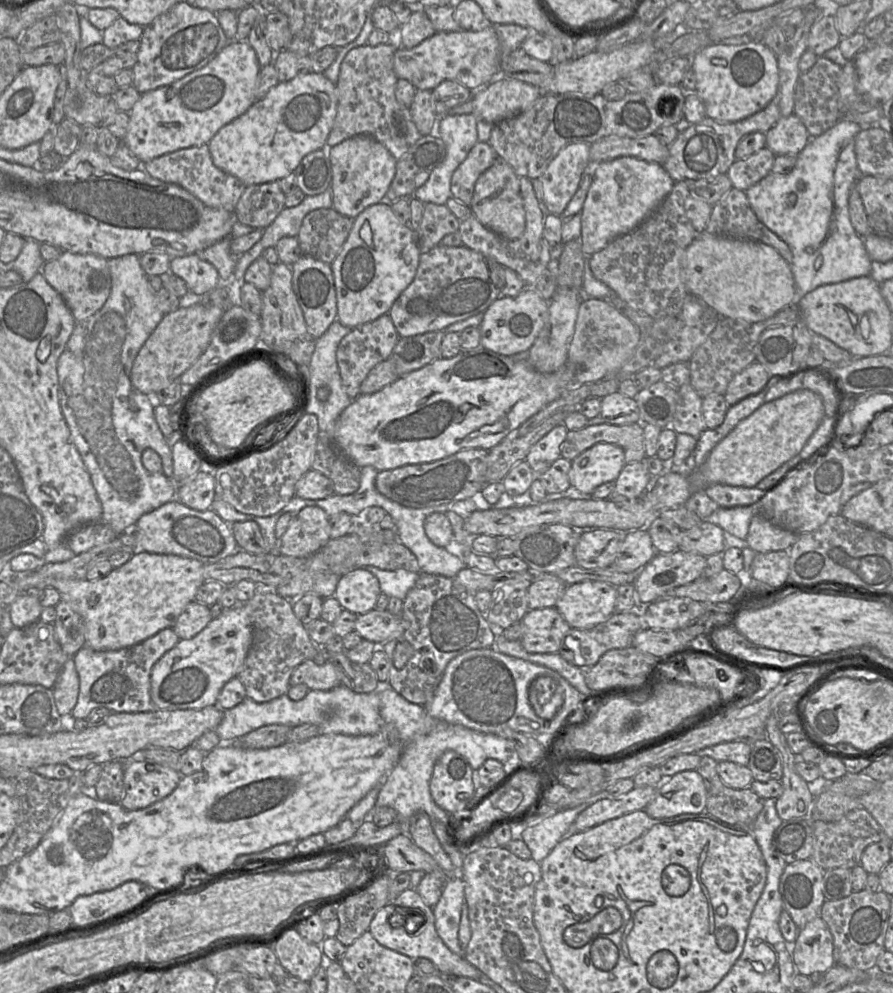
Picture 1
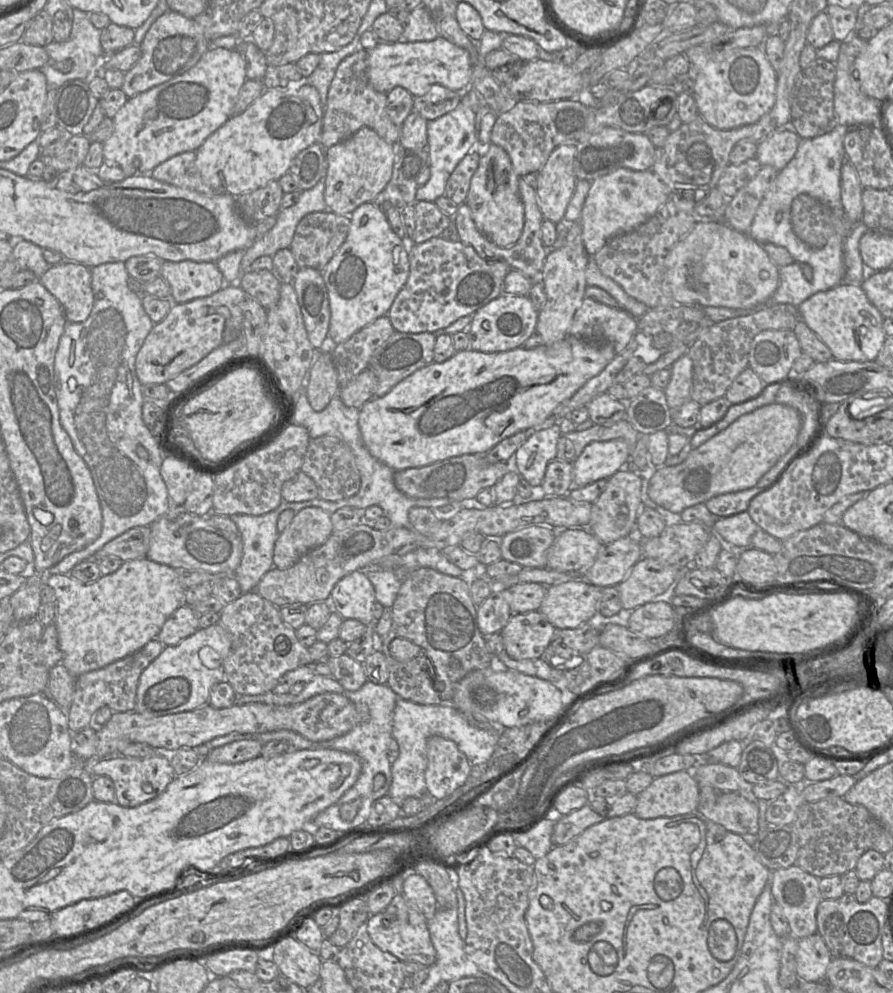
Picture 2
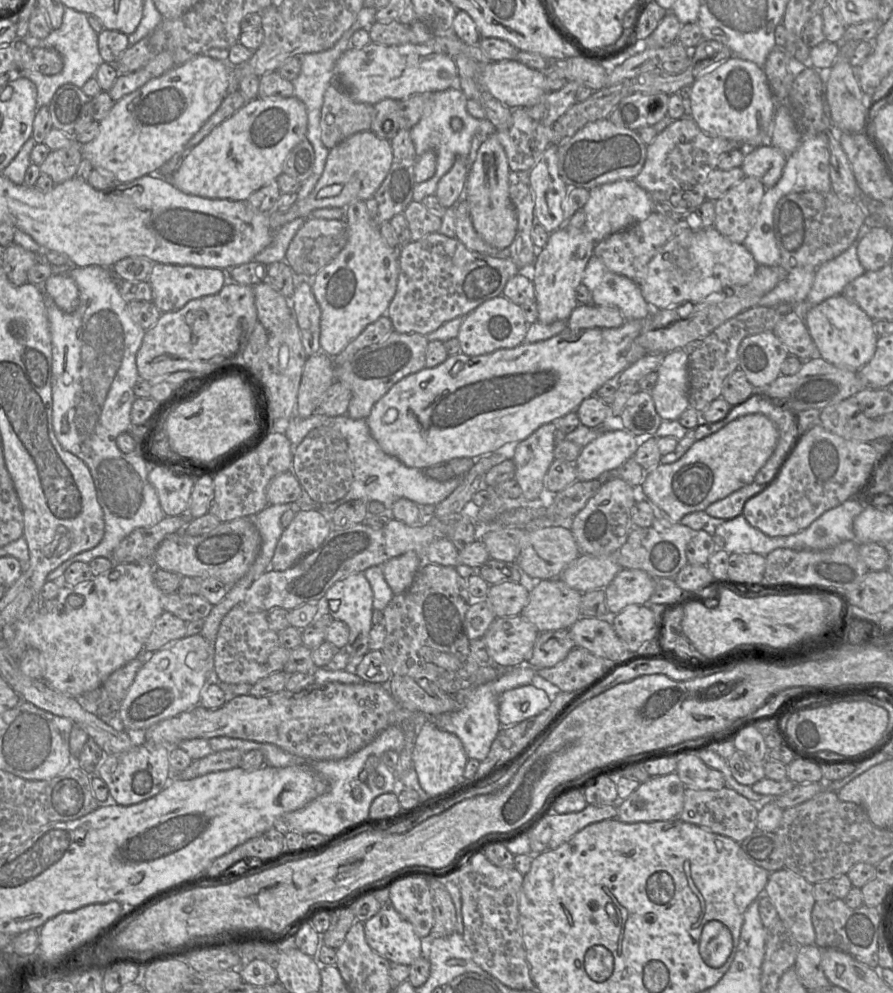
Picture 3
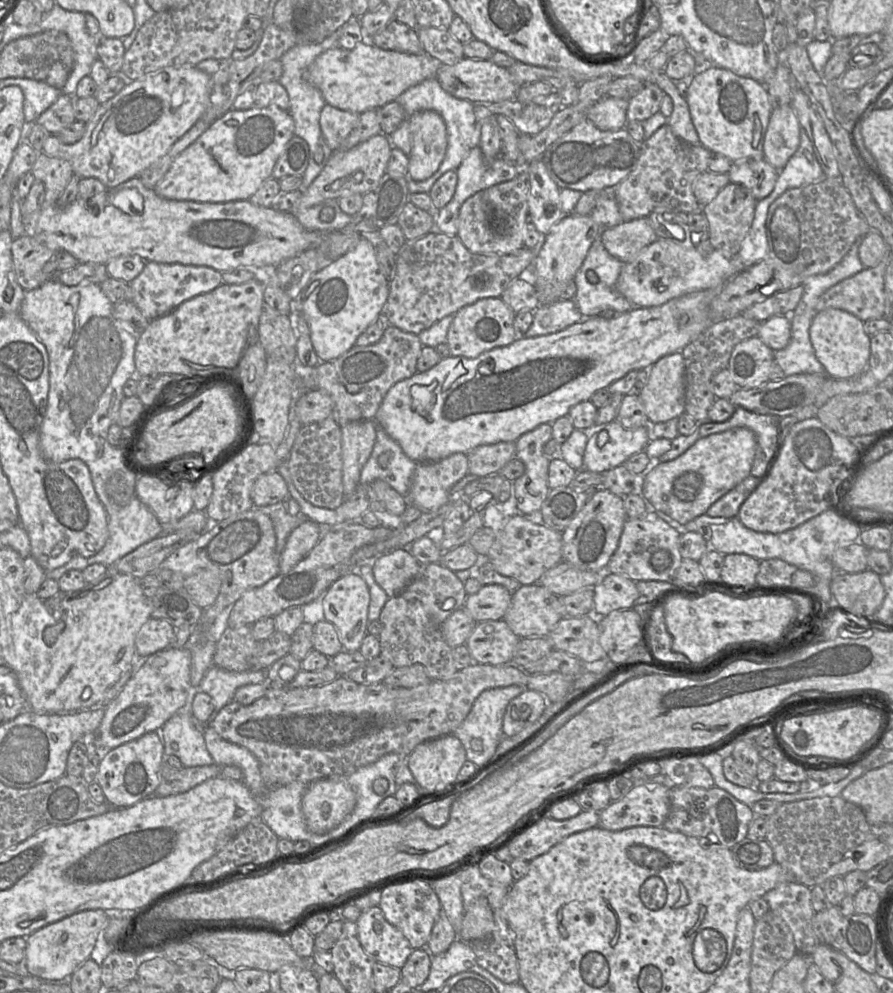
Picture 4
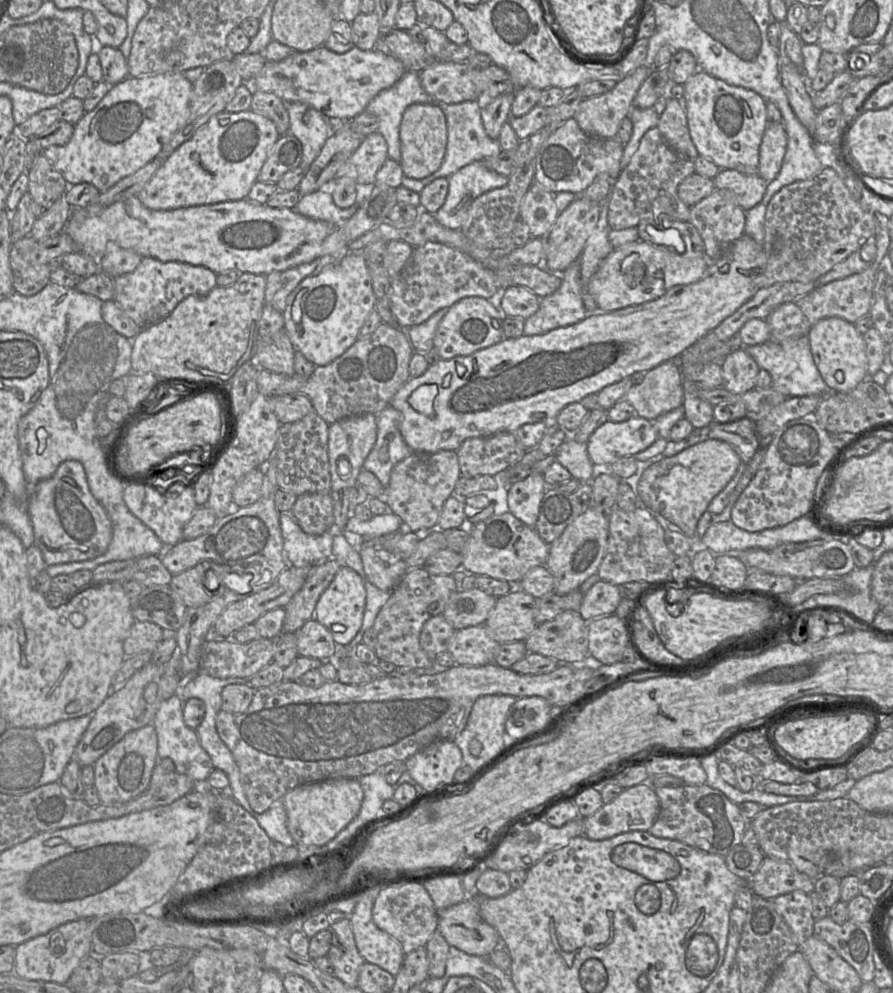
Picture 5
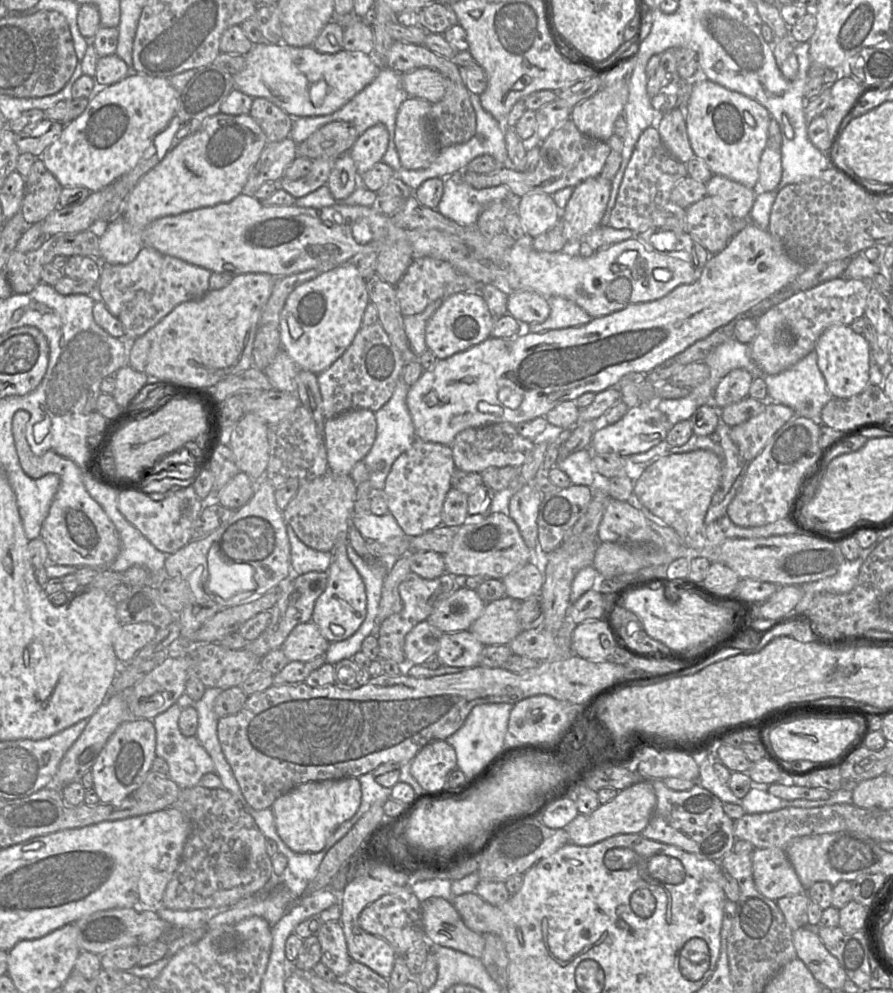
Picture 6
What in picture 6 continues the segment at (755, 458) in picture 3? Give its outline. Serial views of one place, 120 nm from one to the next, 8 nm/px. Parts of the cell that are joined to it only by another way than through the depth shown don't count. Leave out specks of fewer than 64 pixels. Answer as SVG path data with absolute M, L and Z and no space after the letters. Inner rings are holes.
M696 450L662 457L637 479L633 491L651 513L665 521L678 534L690 553L700 553L707 545L704 517L722 476L722 463L710 450Z

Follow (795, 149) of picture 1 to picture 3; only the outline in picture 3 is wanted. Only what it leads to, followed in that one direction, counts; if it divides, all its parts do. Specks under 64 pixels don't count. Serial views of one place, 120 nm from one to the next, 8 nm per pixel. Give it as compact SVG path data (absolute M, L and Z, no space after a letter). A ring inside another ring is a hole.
M769 143L747 148L741 169L745 177L758 179L766 189L773 187L780 179L787 156Z

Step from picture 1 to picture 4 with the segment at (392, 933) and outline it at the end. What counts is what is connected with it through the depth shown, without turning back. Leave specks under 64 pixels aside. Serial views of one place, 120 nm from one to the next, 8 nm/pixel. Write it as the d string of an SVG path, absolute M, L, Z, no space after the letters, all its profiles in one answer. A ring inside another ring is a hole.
M379 906L362 911L356 921L358 939L376 962L402 969L413 948L403 933L390 924Z

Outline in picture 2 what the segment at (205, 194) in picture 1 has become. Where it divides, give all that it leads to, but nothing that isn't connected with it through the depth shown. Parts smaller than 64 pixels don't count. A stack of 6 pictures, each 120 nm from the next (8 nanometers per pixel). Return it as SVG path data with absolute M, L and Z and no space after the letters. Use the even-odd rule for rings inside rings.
M195 151L175 155L155 167L151 176L158 181L203 194L224 193L216 192L205 184L195 161Z

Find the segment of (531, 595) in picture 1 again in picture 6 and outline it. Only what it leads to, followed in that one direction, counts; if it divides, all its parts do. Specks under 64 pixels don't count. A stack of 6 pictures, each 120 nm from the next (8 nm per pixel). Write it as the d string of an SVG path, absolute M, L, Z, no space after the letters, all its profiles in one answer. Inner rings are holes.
M459 588L444 599L426 621L443 633L465 631L481 615L485 605L475 590Z

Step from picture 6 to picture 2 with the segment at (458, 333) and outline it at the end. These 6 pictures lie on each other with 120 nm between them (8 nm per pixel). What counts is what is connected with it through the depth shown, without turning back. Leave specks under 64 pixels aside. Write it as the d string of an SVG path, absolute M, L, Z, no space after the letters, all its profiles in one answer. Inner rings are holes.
M501 294L474 314L468 328L469 348L480 352L504 352L521 347L536 332L538 312L528 296Z

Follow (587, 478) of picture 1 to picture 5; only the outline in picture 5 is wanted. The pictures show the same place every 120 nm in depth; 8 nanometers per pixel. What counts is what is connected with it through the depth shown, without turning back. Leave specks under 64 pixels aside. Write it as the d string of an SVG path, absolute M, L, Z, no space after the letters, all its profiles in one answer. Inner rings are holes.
M639 416L619 423L606 421L589 437L587 453L597 468L606 468L621 458L634 457L658 438L652 422Z

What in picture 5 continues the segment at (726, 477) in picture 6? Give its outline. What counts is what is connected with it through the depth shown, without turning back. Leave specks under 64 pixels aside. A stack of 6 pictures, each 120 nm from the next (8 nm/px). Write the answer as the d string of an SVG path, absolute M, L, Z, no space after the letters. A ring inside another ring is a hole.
M747 415L743 418L727 423L719 423L714 420L703 428L694 428L693 431L683 440L677 442L669 440L666 448L660 454L662 455L660 460L675 456L686 448L708 439L718 439L729 443L734 447L735 451L741 458L741 463L736 474L726 487L711 500L707 507L708 512L719 514L726 506L734 506L742 491L748 486L757 472L758 467L764 458L766 449L760 446L760 438L756 432L756 420Z

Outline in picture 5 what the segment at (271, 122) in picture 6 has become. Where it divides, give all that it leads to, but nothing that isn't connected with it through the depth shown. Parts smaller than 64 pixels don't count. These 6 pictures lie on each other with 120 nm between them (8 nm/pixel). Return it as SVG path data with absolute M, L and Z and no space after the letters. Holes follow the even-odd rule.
M254 91L250 109L269 118L280 136L289 134L290 117L286 103L275 94Z

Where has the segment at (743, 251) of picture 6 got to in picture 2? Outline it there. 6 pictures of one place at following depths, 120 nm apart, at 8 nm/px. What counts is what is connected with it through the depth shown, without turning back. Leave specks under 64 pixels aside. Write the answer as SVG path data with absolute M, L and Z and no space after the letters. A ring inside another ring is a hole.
M568 335L566 338L564 338L561 341L558 341L556 343L550 344L550 345L539 345L532 349L524 349L523 347L518 347L512 350L504 351L504 352L480 352L480 351L474 351L471 349L463 350L463 351L457 351L452 357L445 360L444 362L437 363L432 362L415 372L413 372L411 375L407 376L405 379L400 381L398 384L396 384L388 393L381 397L374 397L370 399L369 401L365 402L359 409L359 419L358 419L358 425L361 432L361 436L363 439L363 442L366 446L366 448L369 450L370 454L381 461L382 463L389 466L391 469L393 469L395 472L400 470L405 470L409 468L421 468L423 466L427 466L430 464L433 464L435 462L446 460L451 457L455 456L461 456L464 454L486 454L491 448L493 448L496 444L498 444L500 441L502 441L505 438L508 438L520 431L534 431L538 428L548 428L554 423L557 423L559 421L555 421L553 419L553 412L554 410L561 405L566 400L570 399L589 379L593 378L594 376L598 375L600 372L604 370L604 368L615 358L616 354L614 352L613 346L610 343L590 343L586 340L580 339L575 336Z

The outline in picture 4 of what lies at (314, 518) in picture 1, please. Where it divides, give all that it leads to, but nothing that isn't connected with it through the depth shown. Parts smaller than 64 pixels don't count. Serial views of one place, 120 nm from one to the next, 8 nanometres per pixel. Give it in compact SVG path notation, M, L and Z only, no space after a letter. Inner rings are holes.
M310 519L295 528L288 536L280 555L280 574L288 572L300 562L318 544L324 531L324 527Z

